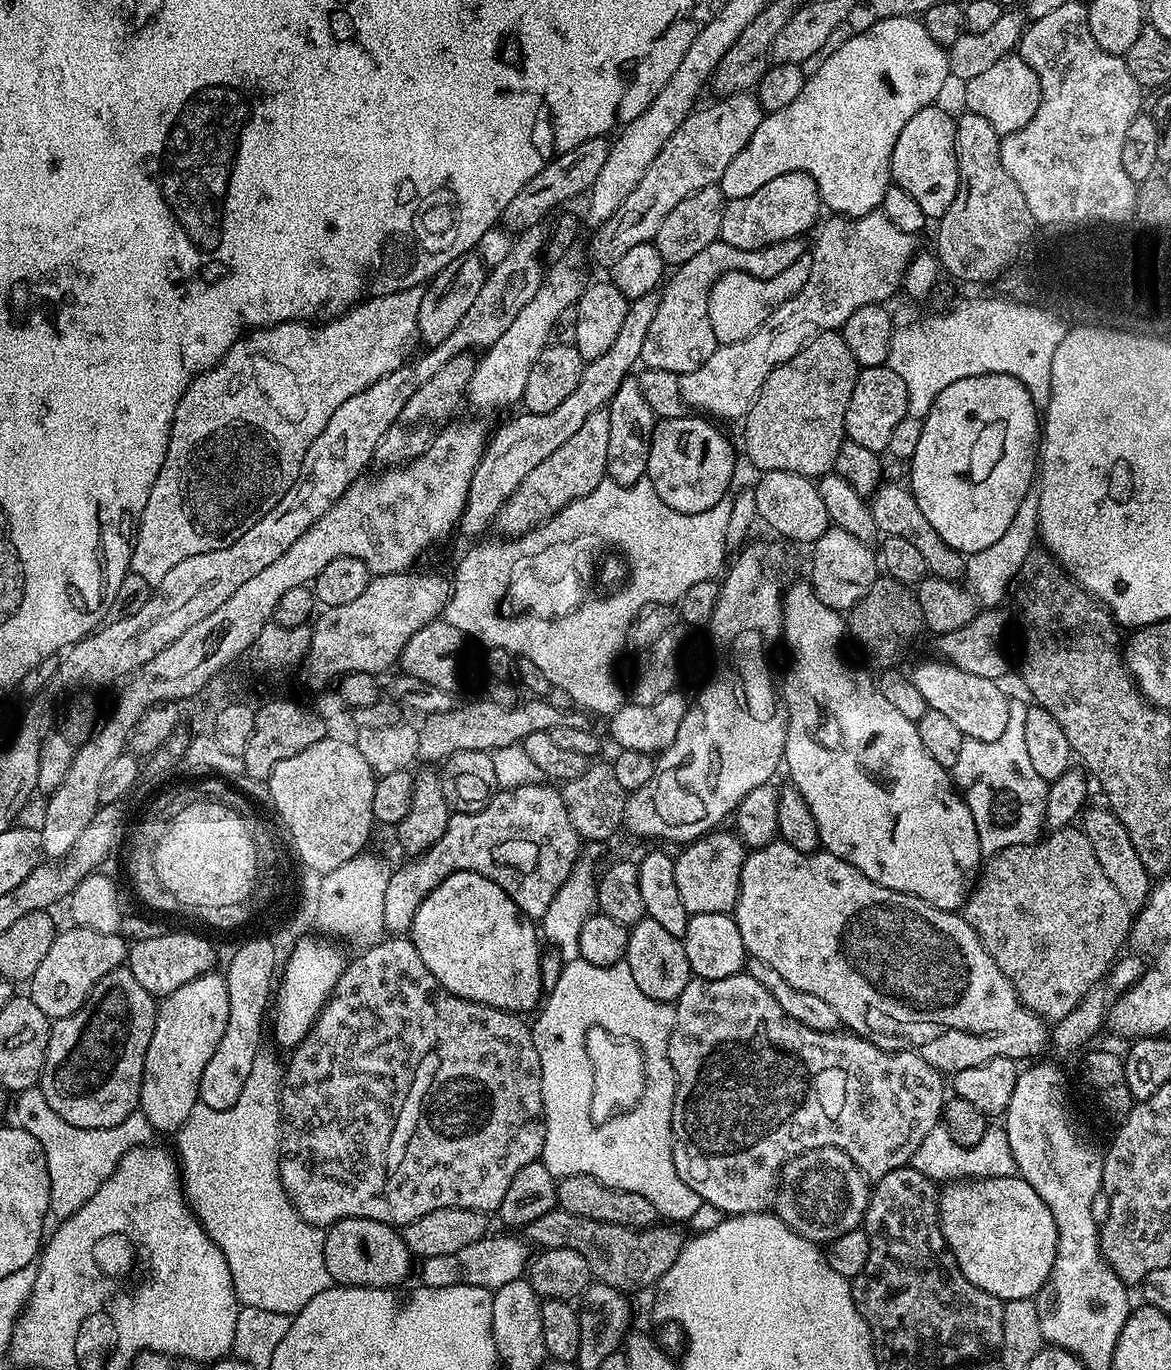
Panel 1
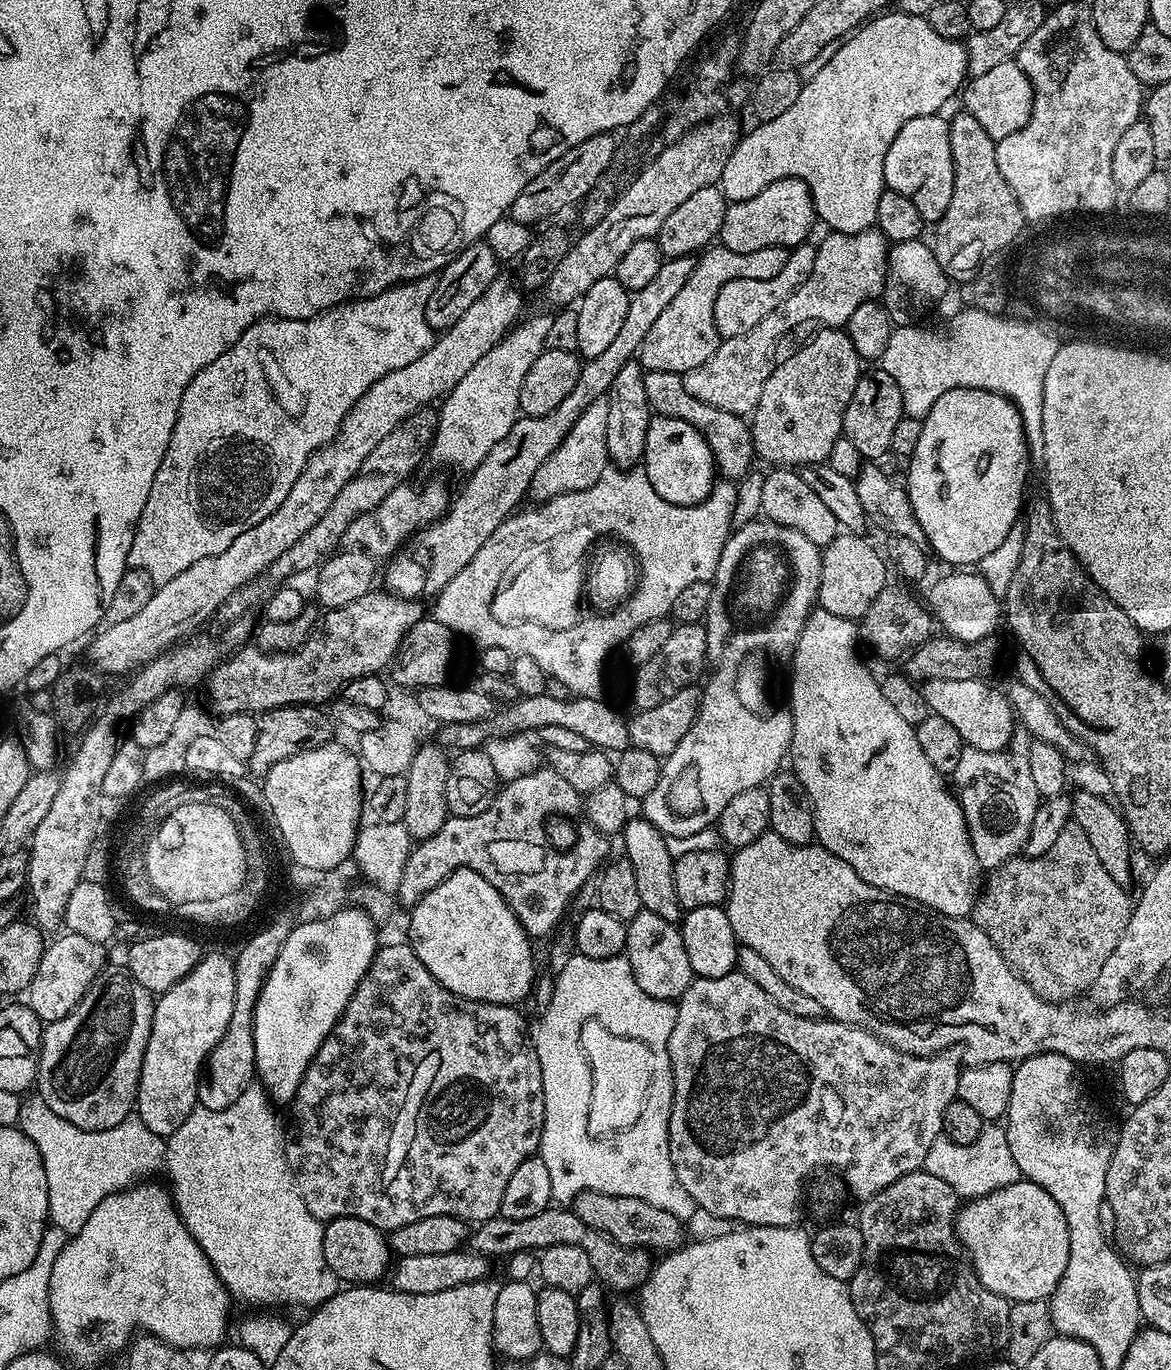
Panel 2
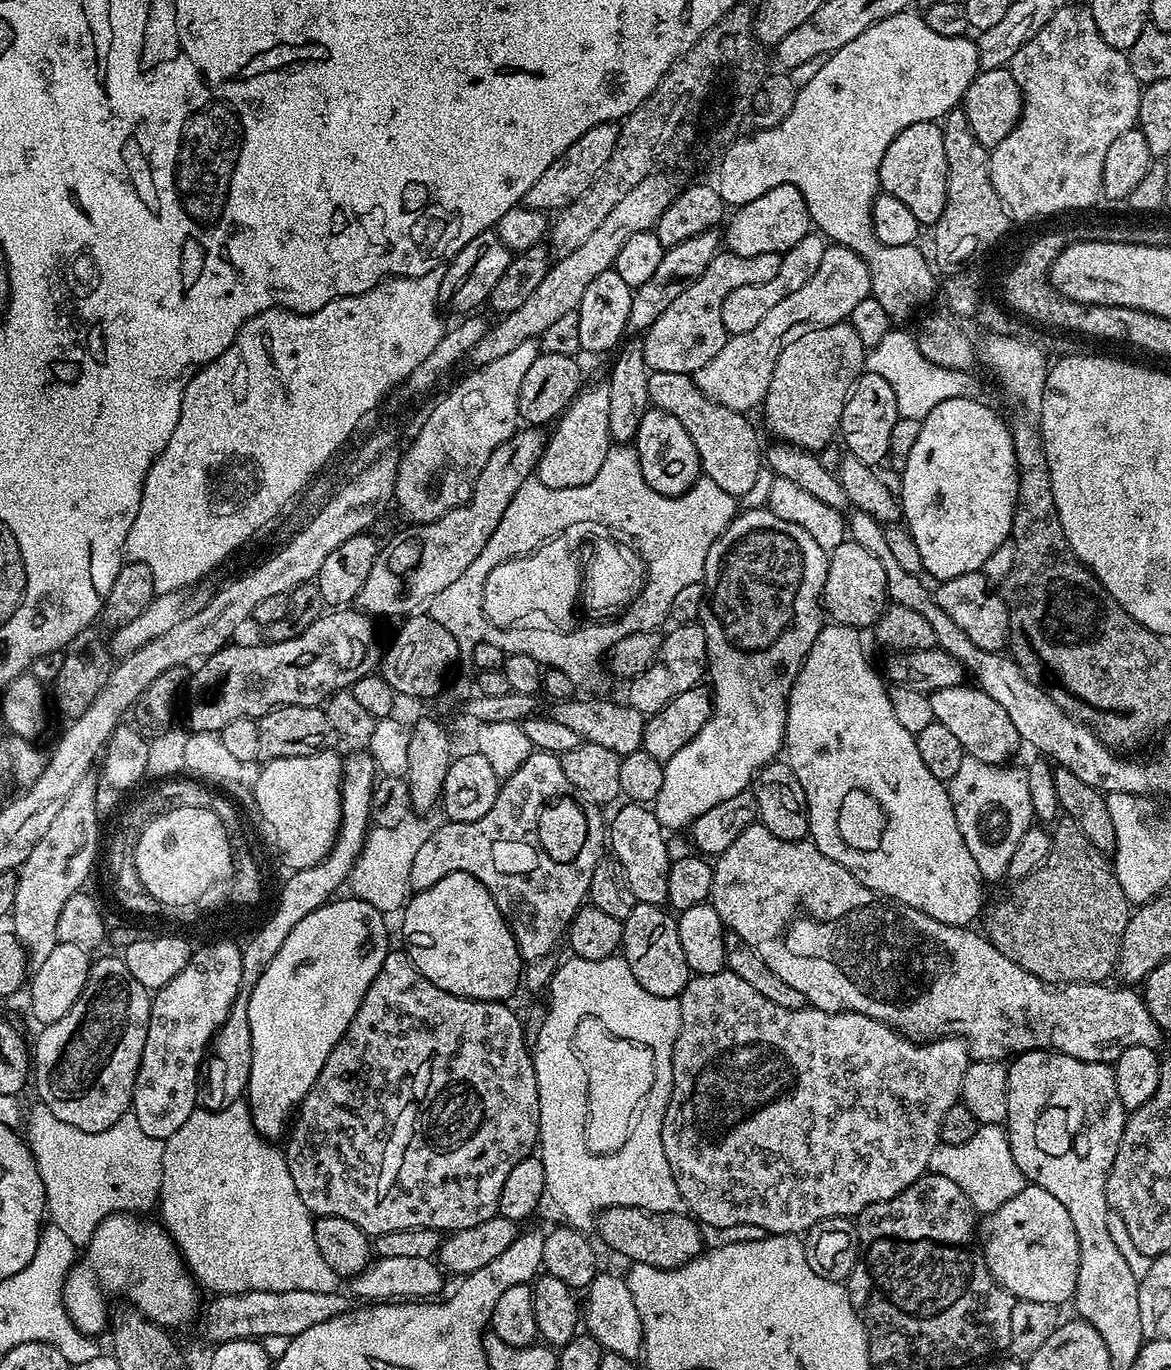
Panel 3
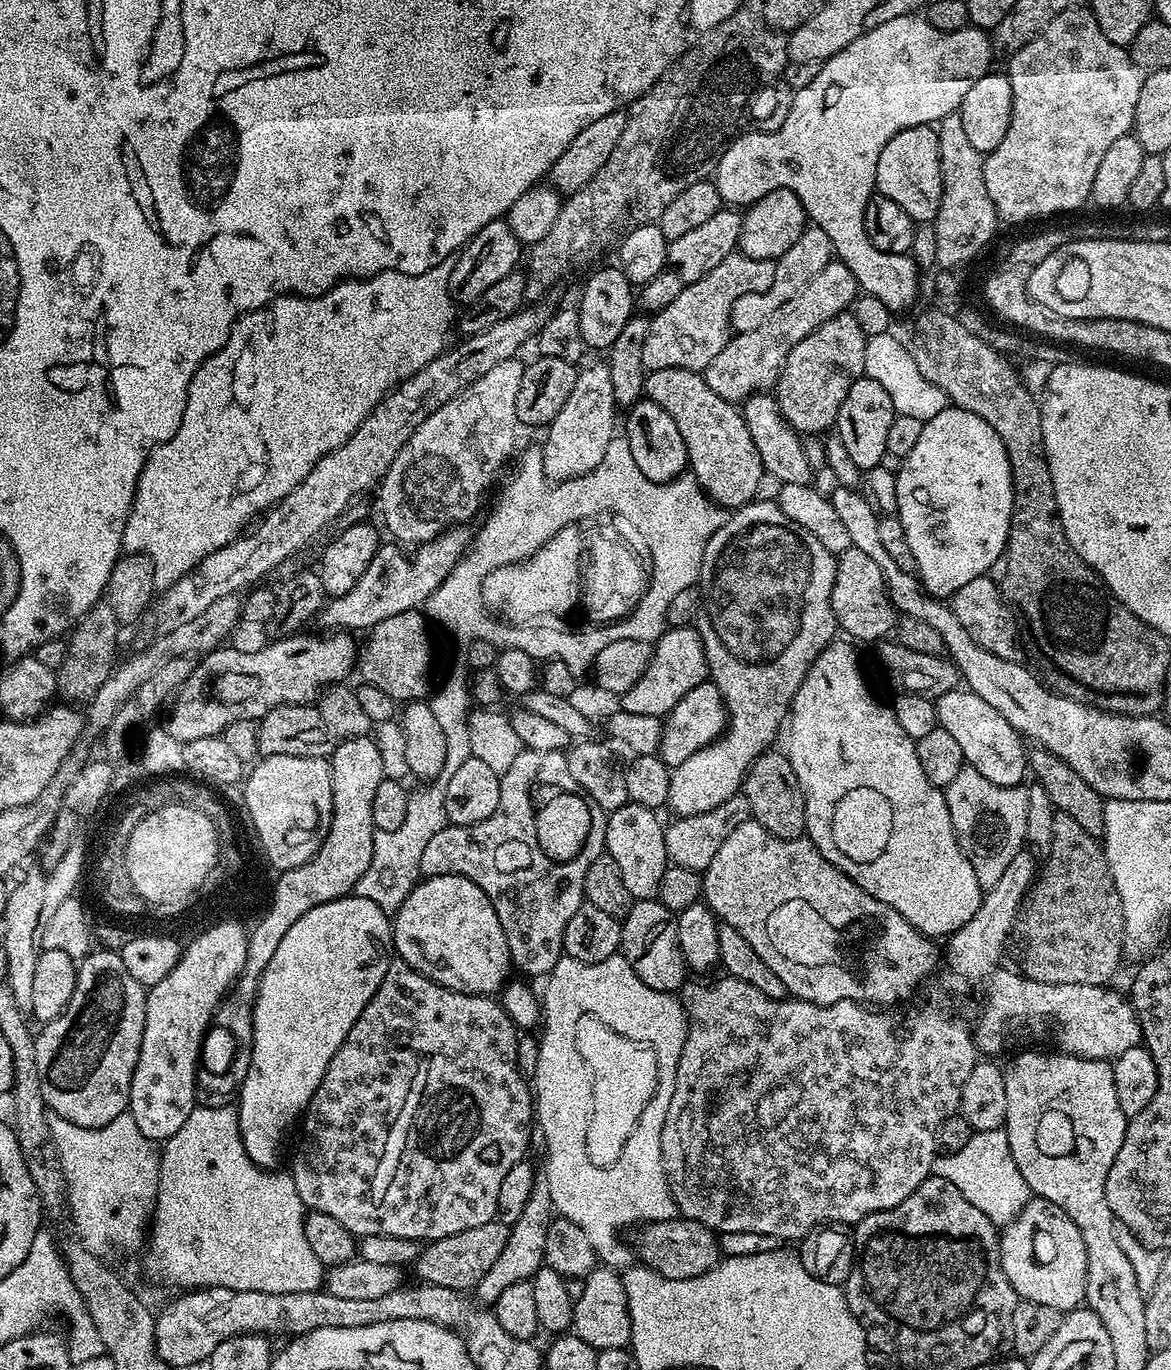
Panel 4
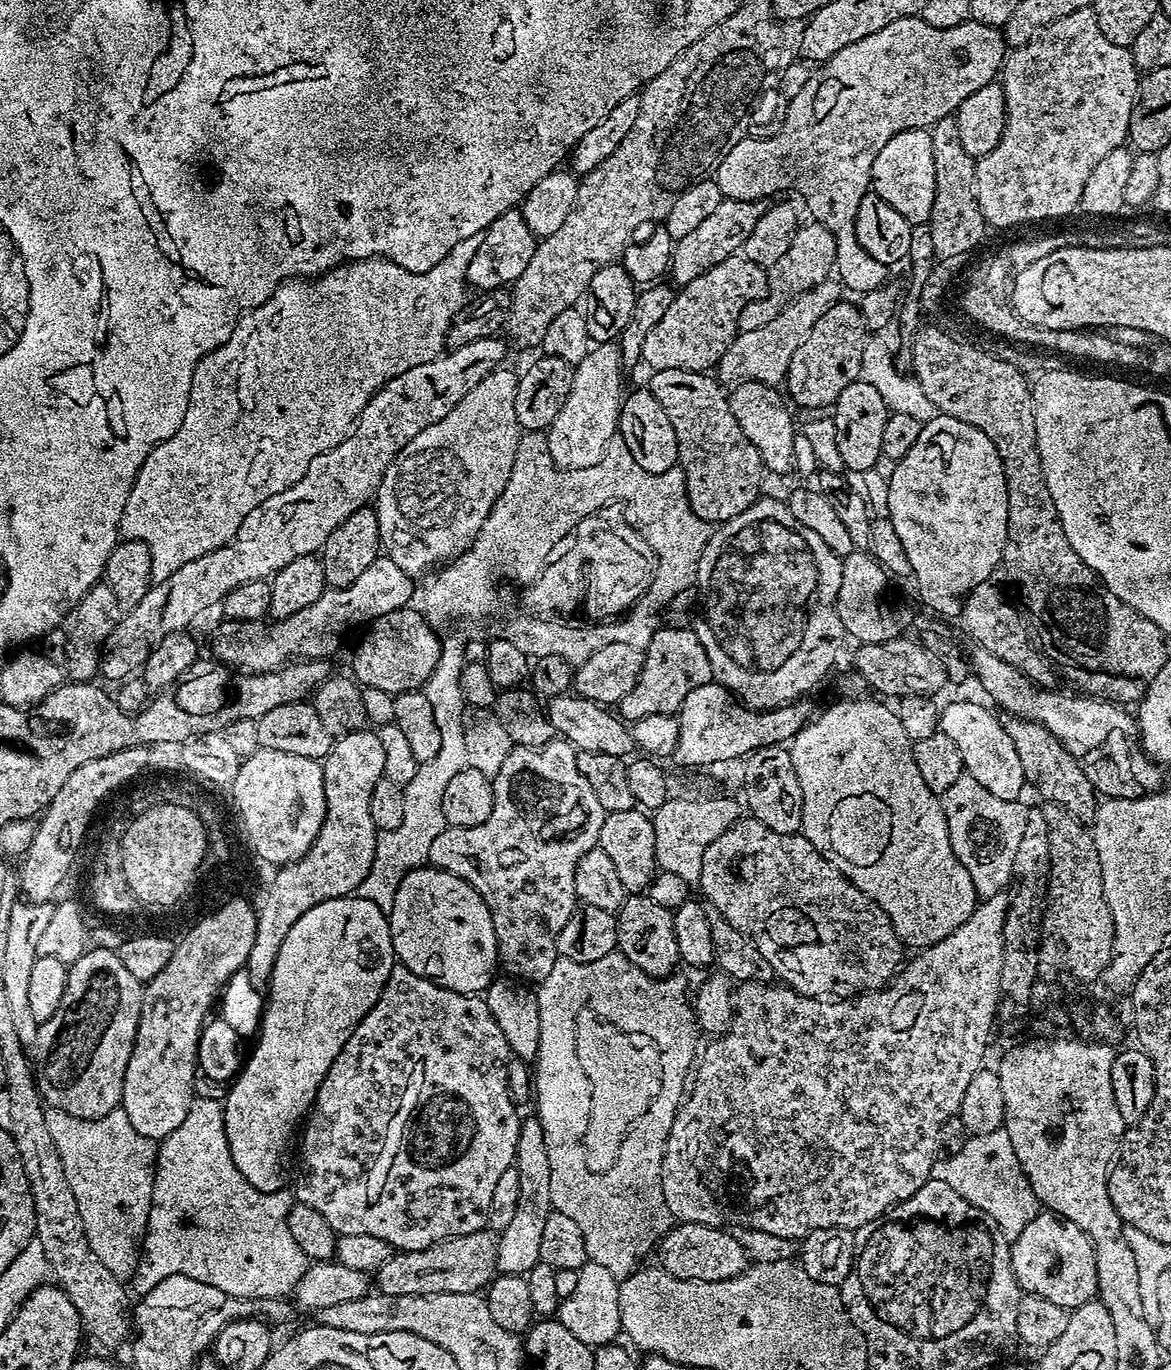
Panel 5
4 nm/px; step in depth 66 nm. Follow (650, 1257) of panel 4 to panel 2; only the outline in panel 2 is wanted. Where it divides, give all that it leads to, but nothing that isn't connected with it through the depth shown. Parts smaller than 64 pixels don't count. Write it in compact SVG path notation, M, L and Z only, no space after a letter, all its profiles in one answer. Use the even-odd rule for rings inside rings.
M579 1192L570 1208L588 1228L605 1232L611 1240L627 1248L647 1248L656 1254L667 1254L685 1243L685 1221L674 1218L666 1210L658 1210L658 1206L650 1206L650 1202L642 1202L642 1198Z

